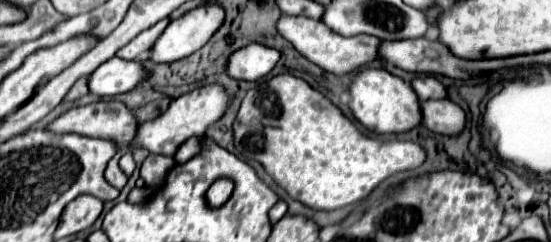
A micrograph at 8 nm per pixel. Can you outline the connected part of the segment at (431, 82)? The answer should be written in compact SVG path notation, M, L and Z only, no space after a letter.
M420 76L412 80L412 88L418 94L420 100L428 100L428 98L446 98L446 90L444 86L434 78L434 76Z

